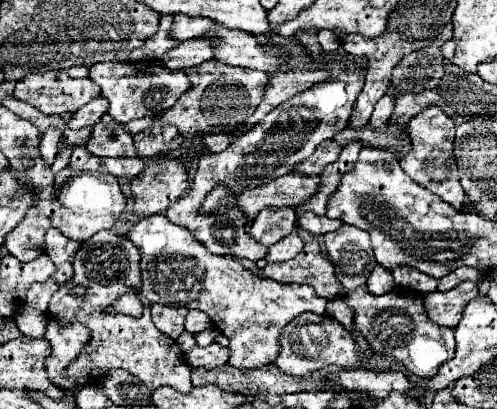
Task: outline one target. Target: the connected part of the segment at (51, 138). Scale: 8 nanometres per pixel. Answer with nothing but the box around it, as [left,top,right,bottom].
[40,126,60,166]

